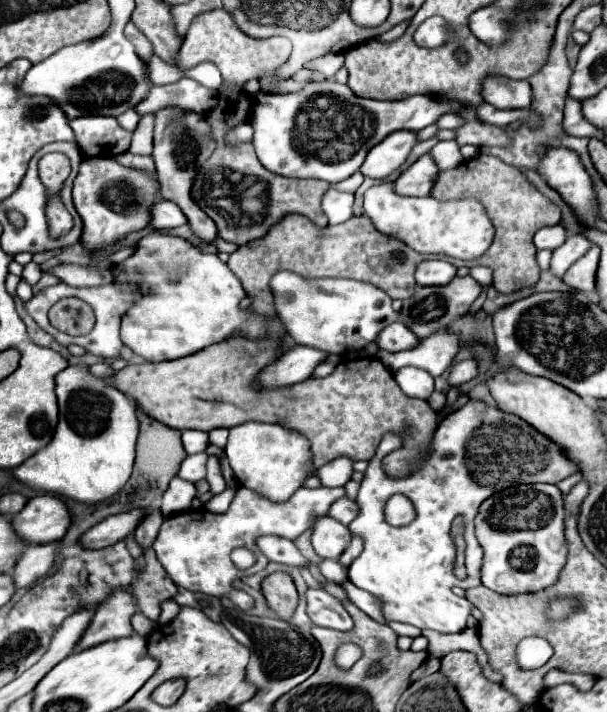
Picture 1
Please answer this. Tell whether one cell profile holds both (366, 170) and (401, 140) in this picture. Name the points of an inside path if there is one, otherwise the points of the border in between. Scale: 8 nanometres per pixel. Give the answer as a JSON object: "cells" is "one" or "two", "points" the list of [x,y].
{"cells":"one","points":[[387,146]]}

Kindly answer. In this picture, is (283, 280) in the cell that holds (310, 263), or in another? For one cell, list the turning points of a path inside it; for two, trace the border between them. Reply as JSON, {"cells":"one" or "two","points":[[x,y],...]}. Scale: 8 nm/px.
{"cells":"two","points":[[275,307],[272,292],[269,290],[269,282],[276,271],[287,269],[294,273],[302,274],[302,277],[305,278],[335,277]]}

